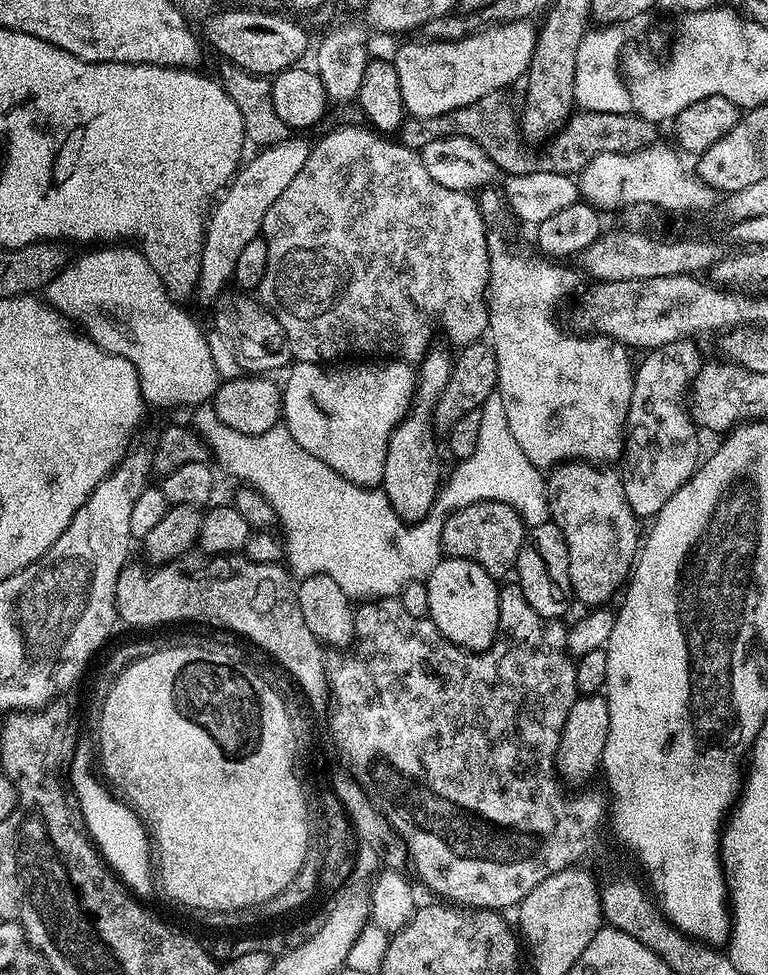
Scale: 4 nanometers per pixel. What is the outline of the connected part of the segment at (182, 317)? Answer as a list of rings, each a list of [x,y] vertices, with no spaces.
[[[100,246],[97,252],[88,252],[81,260],[73,259],[48,283],[47,303],[57,312],[67,316],[86,333],[105,352],[126,358],[134,366],[140,379],[140,389],[147,405],[157,404],[164,408],[167,404],[201,405],[211,401],[222,383],[222,376],[216,373],[216,360],[212,348],[200,328],[180,309],[181,305],[173,300],[162,278],[150,266],[143,251],[132,246]]]

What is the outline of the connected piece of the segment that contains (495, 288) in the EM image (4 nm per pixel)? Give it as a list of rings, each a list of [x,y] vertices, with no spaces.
[[[489,231],[488,332],[496,352],[496,386],[502,406],[506,406],[510,434],[514,434],[514,442],[522,446],[522,454],[526,454],[532,465],[541,470],[551,470],[581,458],[623,453],[634,375],[634,364],[628,361],[629,349],[610,336],[563,332],[552,315],[571,288],[581,287],[581,273],[572,268],[558,268],[554,265],[557,263],[539,259],[535,260],[524,252],[512,252],[511,242],[502,233]]]

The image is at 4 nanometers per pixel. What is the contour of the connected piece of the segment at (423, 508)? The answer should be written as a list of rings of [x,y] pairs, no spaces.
[[[433,347],[419,361],[414,403],[409,408],[407,416],[401,420],[400,425],[392,431],[384,463],[382,491],[388,497],[388,501],[392,503],[392,509],[405,522],[424,519],[432,511],[432,506],[436,503],[437,495],[442,487],[440,464],[436,461],[436,439],[438,436],[430,425],[432,411],[450,378],[454,360],[451,355],[447,356],[442,349],[435,348]]]

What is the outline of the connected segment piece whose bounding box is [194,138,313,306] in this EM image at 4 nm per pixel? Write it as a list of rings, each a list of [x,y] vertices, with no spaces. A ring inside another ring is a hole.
[[[295,138],[261,147],[257,151],[260,153],[249,164],[247,161],[232,177],[226,191],[215,201],[206,220],[204,249],[194,300],[200,304],[209,304],[209,306],[219,301],[233,279],[238,254],[242,254],[242,249],[254,237],[261,235],[264,219],[270,206],[278,202],[282,190],[286,190],[286,186],[294,182],[302,166],[306,166],[312,149],[311,143],[307,144],[306,141],[295,140]]]

